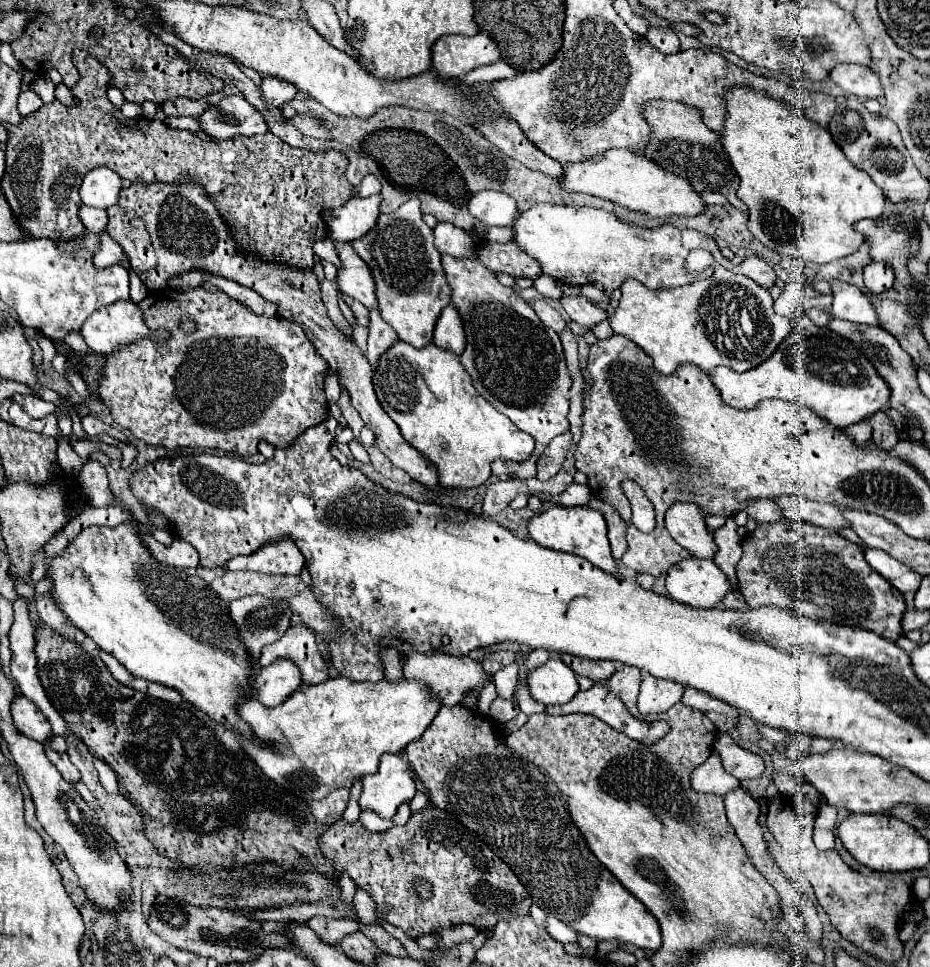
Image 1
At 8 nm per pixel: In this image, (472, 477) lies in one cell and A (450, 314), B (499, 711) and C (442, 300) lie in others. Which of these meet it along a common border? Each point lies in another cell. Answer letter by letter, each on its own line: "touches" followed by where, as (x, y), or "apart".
A: touches (445, 349)
B: apart
C: touches (415, 346)

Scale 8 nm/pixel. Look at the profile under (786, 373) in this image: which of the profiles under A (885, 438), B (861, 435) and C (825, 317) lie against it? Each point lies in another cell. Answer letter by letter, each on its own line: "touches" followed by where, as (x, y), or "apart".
A: touches (875, 414)
B: touches (855, 423)
C: touches (813, 321)

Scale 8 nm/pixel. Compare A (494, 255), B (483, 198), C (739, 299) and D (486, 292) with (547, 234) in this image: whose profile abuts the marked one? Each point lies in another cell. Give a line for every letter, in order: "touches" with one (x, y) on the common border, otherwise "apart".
A: touches (529, 255)
B: touches (515, 220)
C: touches (666, 287)
D: apart

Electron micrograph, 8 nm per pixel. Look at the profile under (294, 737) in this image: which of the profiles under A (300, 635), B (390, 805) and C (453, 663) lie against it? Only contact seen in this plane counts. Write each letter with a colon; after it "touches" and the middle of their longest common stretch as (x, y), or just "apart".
A: touches (318, 682)
B: touches (378, 763)
C: touches (426, 686)

